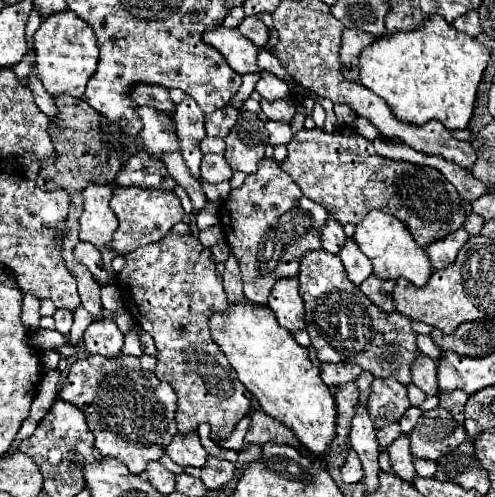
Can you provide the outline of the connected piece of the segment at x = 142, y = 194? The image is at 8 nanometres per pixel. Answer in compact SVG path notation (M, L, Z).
M138 187L114 189L110 207L120 221L112 241L112 247L118 251L118 255L126 255L142 245L160 241L184 217L184 209L174 191L160 191L160 189L138 189Z

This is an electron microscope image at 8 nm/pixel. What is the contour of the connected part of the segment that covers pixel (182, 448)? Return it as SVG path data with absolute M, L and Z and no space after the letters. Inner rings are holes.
M178 433L166 449L166 455L180 467L202 467L208 453L198 441L198 433Z

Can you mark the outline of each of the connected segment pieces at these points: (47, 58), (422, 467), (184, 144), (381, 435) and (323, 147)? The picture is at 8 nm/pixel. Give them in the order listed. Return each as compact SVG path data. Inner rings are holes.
M66 9L60 13L48 15L40 29L34 35L34 51L36 51L36 69L44 89L56 95L82 97L88 79L94 75L98 63L98 47L94 41L94 31L86 25L74 11Z
M414 459L414 467L420 477L434 477L436 473L436 463L428 459Z
M186 97L176 107L174 123L176 123L178 141L180 141L180 151L182 151L182 157L194 177L200 177L198 169L200 169L202 153L200 153L198 145L206 137L202 121L204 121L204 113L198 109L198 105L192 97Z
M398 423L380 429L380 431L378 431L378 443L380 443L380 447L390 445L398 435L400 435L400 427L398 427Z
M302 129L288 143L288 159L280 167L308 199L324 205L342 225L358 225L368 211L380 209L398 217L416 243L426 247L458 231L466 221L458 191L438 169L386 159L376 153L368 139L354 131L326 133L322 129Z

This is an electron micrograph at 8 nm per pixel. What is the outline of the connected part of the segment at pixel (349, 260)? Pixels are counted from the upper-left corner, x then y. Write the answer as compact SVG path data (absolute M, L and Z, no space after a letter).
M346 237L338 257L342 259L344 263L344 269L348 273L348 279L354 283L354 285L360 285L366 277L372 275L372 263L370 259L358 249L356 241L352 237Z

